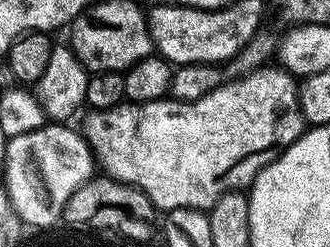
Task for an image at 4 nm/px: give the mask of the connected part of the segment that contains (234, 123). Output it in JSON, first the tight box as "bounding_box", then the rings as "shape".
{"bounding_box":[83,65,307,213],"shape":[[[280,65],[263,66],[257,71],[243,76],[241,79],[233,79],[223,83],[221,86],[216,87],[214,91],[199,97],[197,100],[183,102],[179,99],[166,97],[156,99],[150,103],[131,103],[126,101],[115,105],[111,109],[90,110],[88,114],[89,116],[85,119],[85,127],[83,126],[83,134],[89,143],[89,148],[93,150],[93,156],[99,164],[100,170],[102,167],[105,170],[102,172],[108,178],[118,179],[120,183],[130,183],[133,187],[137,187],[140,191],[145,192],[145,196],[157,206],[158,212],[161,213],[168,213],[180,207],[190,207],[196,211],[208,212],[209,208],[213,207],[229,191],[244,192],[253,186],[257,174],[271,161],[275,161],[277,156],[283,154],[307,129],[307,124],[299,103],[298,80],[290,71],[286,71]]]}

